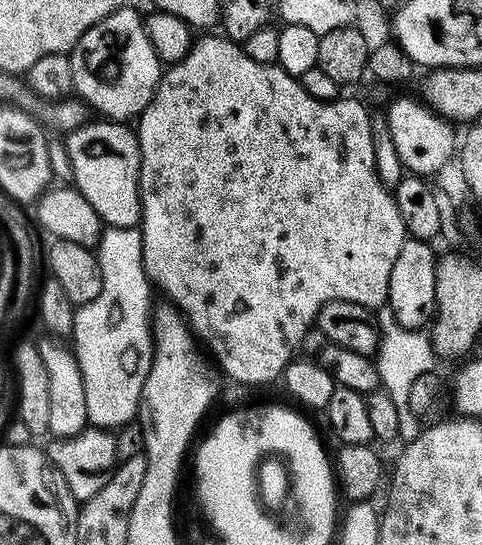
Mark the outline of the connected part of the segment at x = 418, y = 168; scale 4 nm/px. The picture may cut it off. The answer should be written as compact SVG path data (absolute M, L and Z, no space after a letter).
M420 97L395 99L387 109L387 121L399 160L408 173L430 176L439 173L452 158L454 161L459 146L459 134L453 131L456 130L454 123L426 106Z

